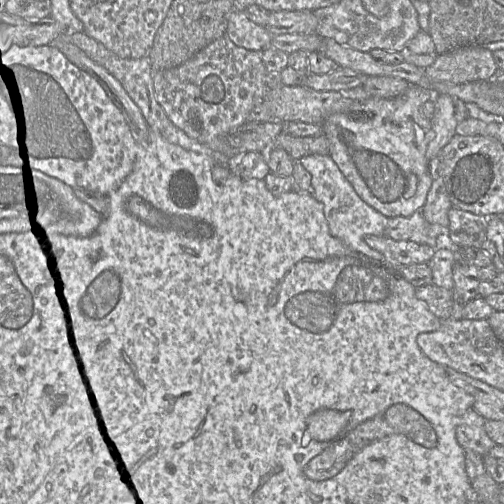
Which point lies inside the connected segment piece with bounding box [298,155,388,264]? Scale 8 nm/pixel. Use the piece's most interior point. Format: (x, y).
(350, 219)

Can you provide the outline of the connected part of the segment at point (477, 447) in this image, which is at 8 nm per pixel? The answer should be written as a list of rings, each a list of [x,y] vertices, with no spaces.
[[[474,408],[468,409],[459,418],[456,438],[464,450],[472,450],[484,456],[496,445],[486,433],[485,421]]]

